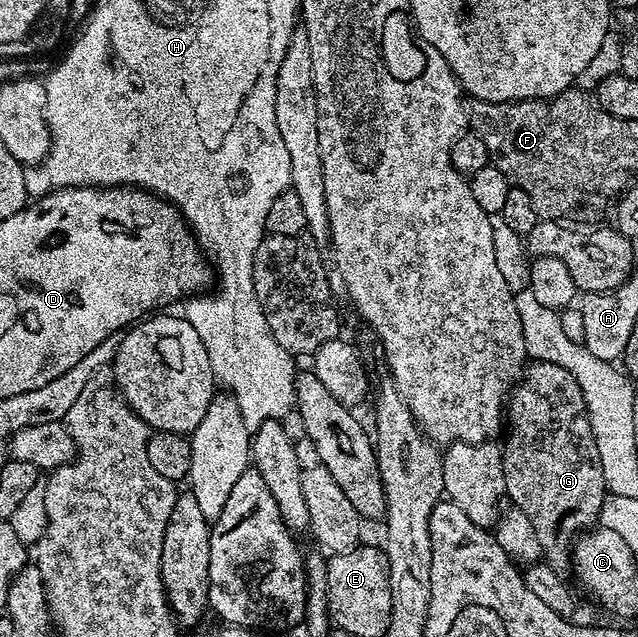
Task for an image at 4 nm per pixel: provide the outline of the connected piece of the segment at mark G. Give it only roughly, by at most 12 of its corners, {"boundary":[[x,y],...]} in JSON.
{"boundary":[[530,363],[508,397],[504,495],[568,573],[607,495],[579,382]]}

